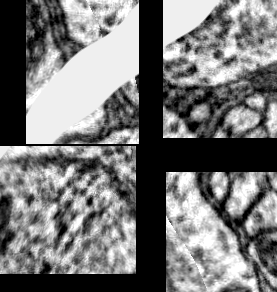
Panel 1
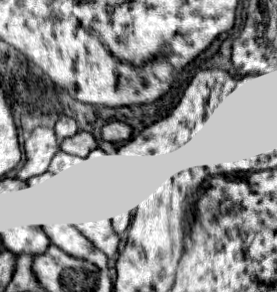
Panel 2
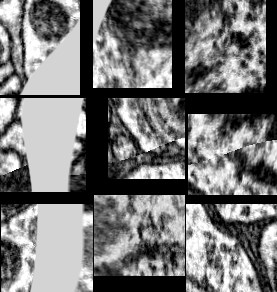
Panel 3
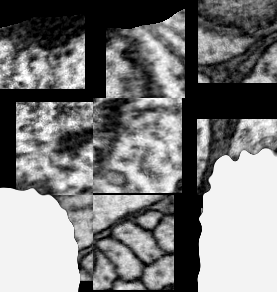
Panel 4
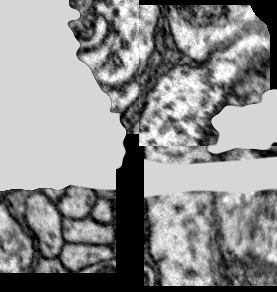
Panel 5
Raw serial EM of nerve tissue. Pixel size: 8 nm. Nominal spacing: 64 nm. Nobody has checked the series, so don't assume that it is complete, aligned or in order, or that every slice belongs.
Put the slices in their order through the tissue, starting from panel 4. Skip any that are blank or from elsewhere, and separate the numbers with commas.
4, 5, 1, 2, 3

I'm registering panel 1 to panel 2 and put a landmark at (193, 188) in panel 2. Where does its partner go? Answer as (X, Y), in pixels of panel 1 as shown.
(124, 184)

